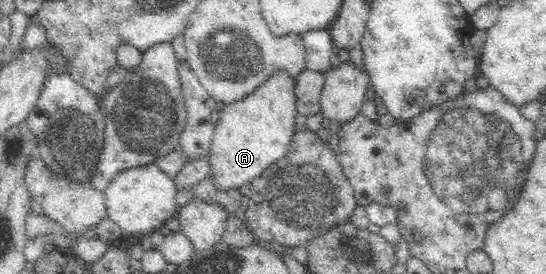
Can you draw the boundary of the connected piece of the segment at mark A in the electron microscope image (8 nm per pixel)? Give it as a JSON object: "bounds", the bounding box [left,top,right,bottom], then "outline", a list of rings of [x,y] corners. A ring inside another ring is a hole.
{"bounds":[210,69,296,190],"outline":[[[286,69],[274,71],[256,90],[236,102],[224,105],[210,144],[210,177],[220,190],[239,188],[260,176],[265,168],[279,161],[290,148],[295,134],[296,79]]]}

